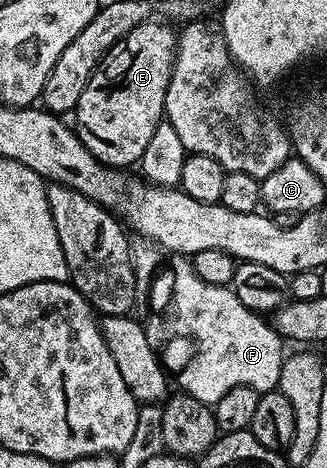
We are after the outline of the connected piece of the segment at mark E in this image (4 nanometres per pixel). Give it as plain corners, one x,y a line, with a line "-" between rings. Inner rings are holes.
150,21
131,29
97,64
75,112
75,130
100,163
114,169
140,164
143,149
165,114
167,85
177,55
177,35
165,21

